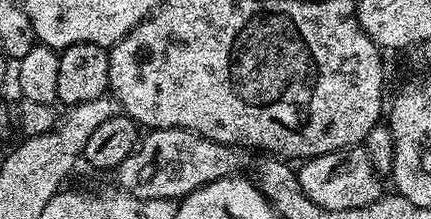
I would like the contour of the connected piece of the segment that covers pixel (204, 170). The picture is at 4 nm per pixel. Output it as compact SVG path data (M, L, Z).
M153 129L140 140L139 146L113 170L113 177L120 190L131 193L141 199L165 199L175 201L188 197L193 191L205 187L222 177L238 174L239 169L246 163L248 154L238 145L226 145L210 141L207 137L197 135L188 129Z

